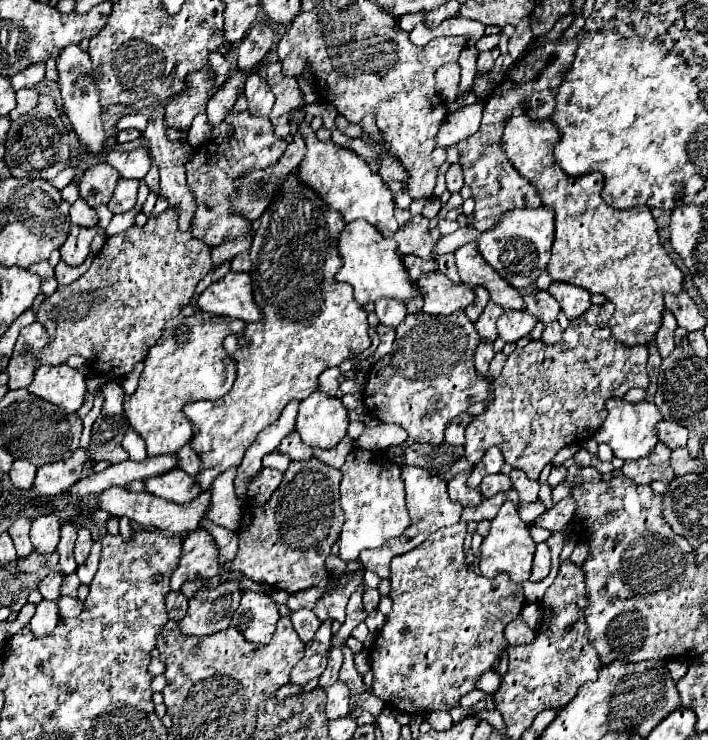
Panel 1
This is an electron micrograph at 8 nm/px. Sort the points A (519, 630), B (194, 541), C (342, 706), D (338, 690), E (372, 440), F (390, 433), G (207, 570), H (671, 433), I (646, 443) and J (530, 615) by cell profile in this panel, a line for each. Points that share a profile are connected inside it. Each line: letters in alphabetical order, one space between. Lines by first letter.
A
B G
C D
E F
H
I
J

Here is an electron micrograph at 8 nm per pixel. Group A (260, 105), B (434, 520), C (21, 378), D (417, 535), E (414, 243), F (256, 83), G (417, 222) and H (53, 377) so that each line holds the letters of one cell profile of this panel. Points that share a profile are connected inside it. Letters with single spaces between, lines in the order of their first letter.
A F
B D
C
E G
H

